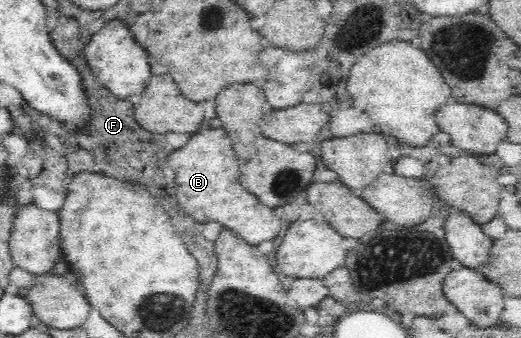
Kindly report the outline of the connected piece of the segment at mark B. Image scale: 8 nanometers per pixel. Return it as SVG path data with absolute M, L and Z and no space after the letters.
M210 127L190 134L188 144L172 152L167 161L176 174L180 206L200 224L214 220L250 245L272 240L280 234L280 218L274 215L273 207L262 204L252 192L242 188L233 140L224 128Z

